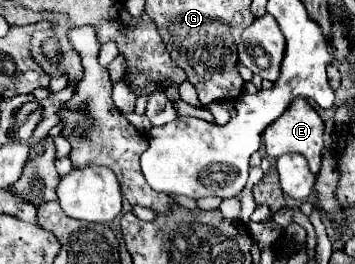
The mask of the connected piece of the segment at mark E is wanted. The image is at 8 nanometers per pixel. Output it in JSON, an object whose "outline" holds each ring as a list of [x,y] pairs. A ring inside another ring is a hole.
{"outline":[[[294,100],[284,116],[280,116],[280,120],[274,120],[262,134],[262,140],[264,140],[264,146],[266,146],[266,154],[270,158],[278,158],[282,154],[288,154],[288,152],[298,152],[302,154],[306,160],[308,160],[308,166],[312,170],[312,174],[318,174],[320,166],[322,166],[322,152],[324,152],[324,122],[322,118],[318,116],[318,112],[304,100]]]}

